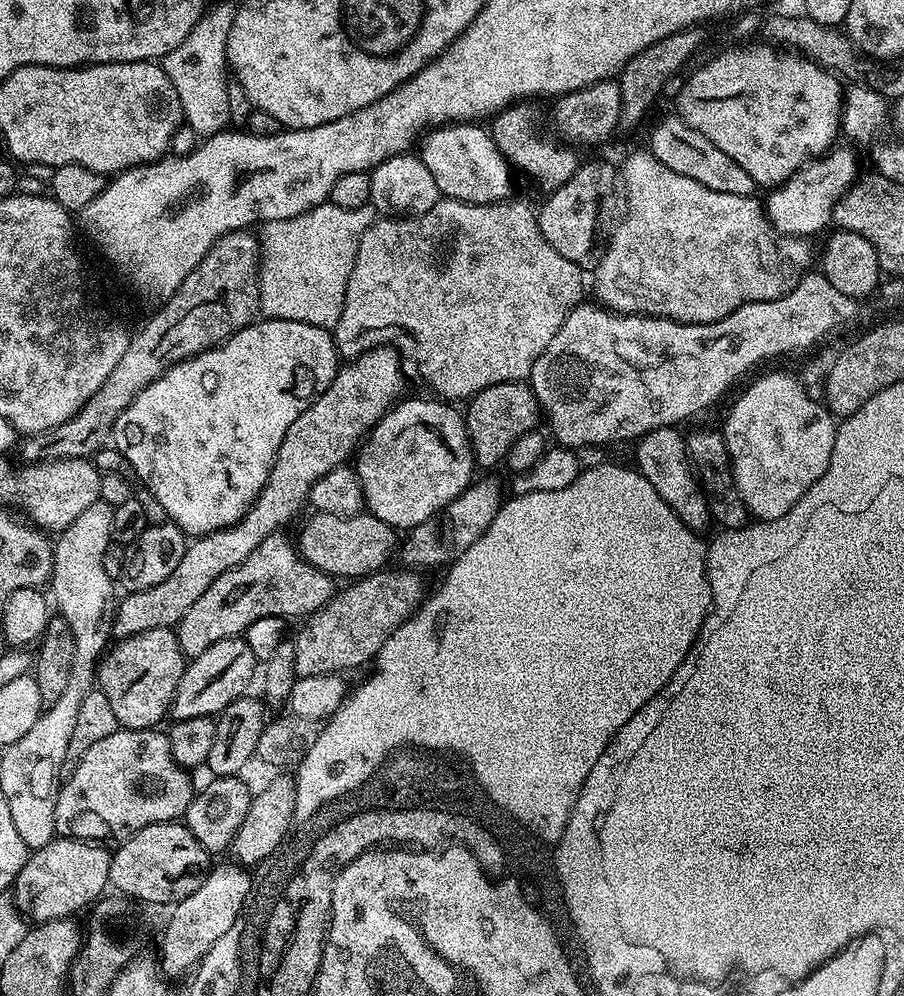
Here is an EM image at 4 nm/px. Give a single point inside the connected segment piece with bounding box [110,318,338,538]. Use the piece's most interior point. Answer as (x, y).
(202, 437)

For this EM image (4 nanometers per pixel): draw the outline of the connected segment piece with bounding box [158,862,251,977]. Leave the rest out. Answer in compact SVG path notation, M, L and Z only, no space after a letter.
M232 862L209 869L198 890L173 905L160 940L159 971L165 976L189 972L209 952L212 944L225 936L240 916L251 888L251 877L241 865Z

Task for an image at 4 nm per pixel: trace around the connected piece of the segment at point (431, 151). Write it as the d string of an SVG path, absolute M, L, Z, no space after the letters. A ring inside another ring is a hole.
M457 122L442 124L423 133L418 155L426 170L434 174L441 197L467 204L498 204L513 195L513 169L492 141L491 131L480 127L484 126L476 122Z

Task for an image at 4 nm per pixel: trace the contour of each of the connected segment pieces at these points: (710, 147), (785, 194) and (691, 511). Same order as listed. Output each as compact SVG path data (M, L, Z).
M672 114L653 126L650 150L654 158L662 162L662 166L670 166L674 174L694 178L694 182L702 182L702 186L710 190L739 196L751 196L757 191L754 178L750 178L750 174L746 174L746 170L742 170L742 166L738 166L738 162L734 162L730 154L722 154L722 150L718 150L718 146L714 146L710 138L698 134L698 130L691 128L678 114Z
M833 147L827 154L805 164L789 180L767 193L766 215L780 235L812 238L815 232L832 224L832 207L848 193L862 172L855 154L840 147Z
M676 426L659 428L639 437L634 444L636 447L634 467L644 475L646 482L650 482L650 486L654 486L654 490L658 490L662 502L666 502L666 506L670 506L670 510L678 514L678 518L687 528L701 530L700 528L706 527L707 524L711 525L713 518L693 463L689 460L685 433L680 431L681 429Z

